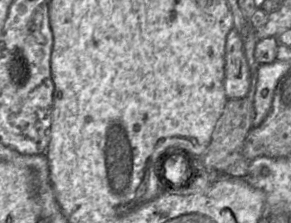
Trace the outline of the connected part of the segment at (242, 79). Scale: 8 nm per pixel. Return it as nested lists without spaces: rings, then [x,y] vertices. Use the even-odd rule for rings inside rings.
[[[232,29],[226,38],[224,89],[228,99],[240,99],[249,94],[253,73],[248,65],[243,40]]]

